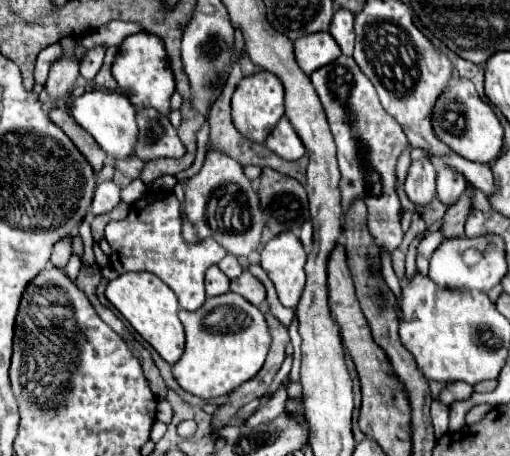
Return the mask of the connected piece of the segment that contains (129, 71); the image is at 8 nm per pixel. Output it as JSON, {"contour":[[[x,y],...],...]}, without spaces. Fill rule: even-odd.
{"contour":[[[140,32],[140,34],[132,34],[132,36],[124,38],[122,44],[118,46],[118,54],[112,64],[112,76],[116,78],[118,86],[124,92],[128,92],[132,104],[152,106],[160,114],[170,112],[170,96],[176,90],[174,74],[172,74],[172,68],[168,66],[164,42],[160,42],[160,38],[156,38],[154,34]]]}

